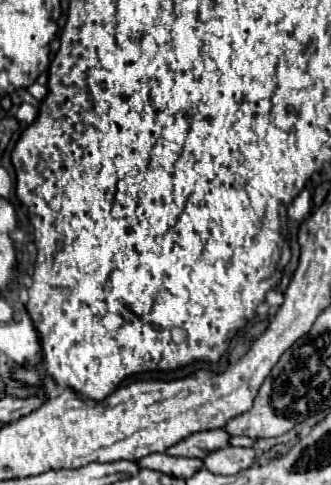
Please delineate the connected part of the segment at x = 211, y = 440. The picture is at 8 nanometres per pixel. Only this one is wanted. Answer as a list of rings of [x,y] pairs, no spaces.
[[[212,429],[212,431],[200,431],[190,435],[188,439],[172,445],[166,453],[174,457],[198,457],[204,459],[208,453],[228,447],[230,435],[224,429]]]

